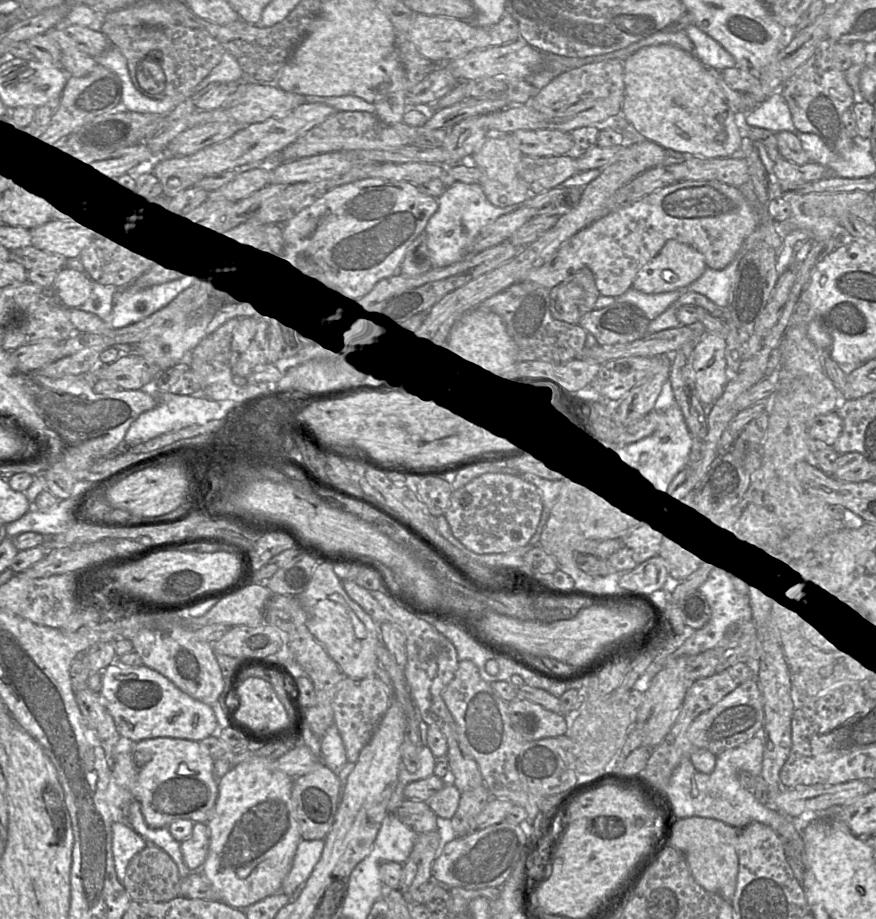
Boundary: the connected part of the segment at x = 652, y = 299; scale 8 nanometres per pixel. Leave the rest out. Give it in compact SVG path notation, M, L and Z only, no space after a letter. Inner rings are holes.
M687 286L657 294L644 293L630 287L625 293L615 298L617 302L624 302L638 307L651 321L665 312L681 295L687 292Z

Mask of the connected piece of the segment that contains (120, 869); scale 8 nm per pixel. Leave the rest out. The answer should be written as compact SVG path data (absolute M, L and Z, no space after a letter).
M126 821L112 824L112 853L118 880L122 883L127 867L133 857L142 851L148 842Z

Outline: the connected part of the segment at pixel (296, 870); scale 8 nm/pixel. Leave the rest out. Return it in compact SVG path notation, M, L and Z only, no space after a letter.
M325 839L301 840L298 844L292 867L282 882L281 891L291 900L296 900L303 890L303 884L311 875L321 858Z

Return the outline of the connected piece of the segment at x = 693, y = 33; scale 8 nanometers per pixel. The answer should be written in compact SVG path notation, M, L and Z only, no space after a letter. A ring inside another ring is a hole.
M695 24L688 25L685 32L694 45L695 56L707 68L722 71L736 66L733 56Z

